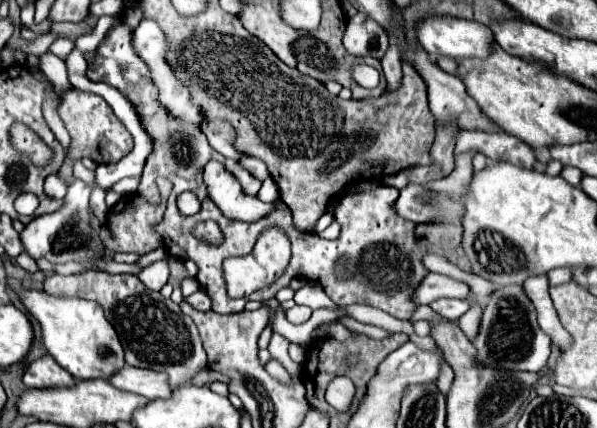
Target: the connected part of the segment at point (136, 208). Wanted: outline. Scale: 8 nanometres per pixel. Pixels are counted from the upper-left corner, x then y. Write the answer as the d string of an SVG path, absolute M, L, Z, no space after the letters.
M162 180L160 184L158 184L158 187L161 195L161 201L158 205L149 205L149 203L145 203L143 199L139 199L137 195L129 195L129 197L121 199L121 201L109 211L107 227L111 229L113 237L111 237L111 239L105 239L105 247L107 247L107 249L145 255L145 253L149 253L149 251L153 251L155 247L161 245L161 235L159 235L157 231L153 231L153 225L163 219L163 213L165 213L166 203L173 185L170 181Z

